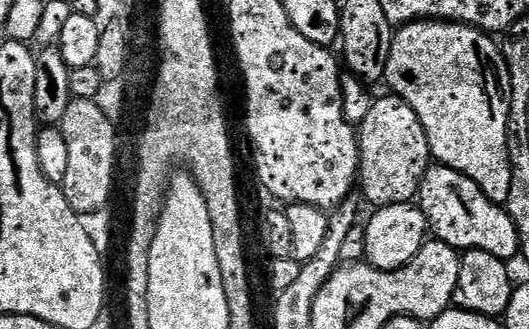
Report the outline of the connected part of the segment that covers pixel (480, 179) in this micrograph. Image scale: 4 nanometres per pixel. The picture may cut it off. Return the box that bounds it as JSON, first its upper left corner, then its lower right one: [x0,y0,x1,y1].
[384,19,512,205]

